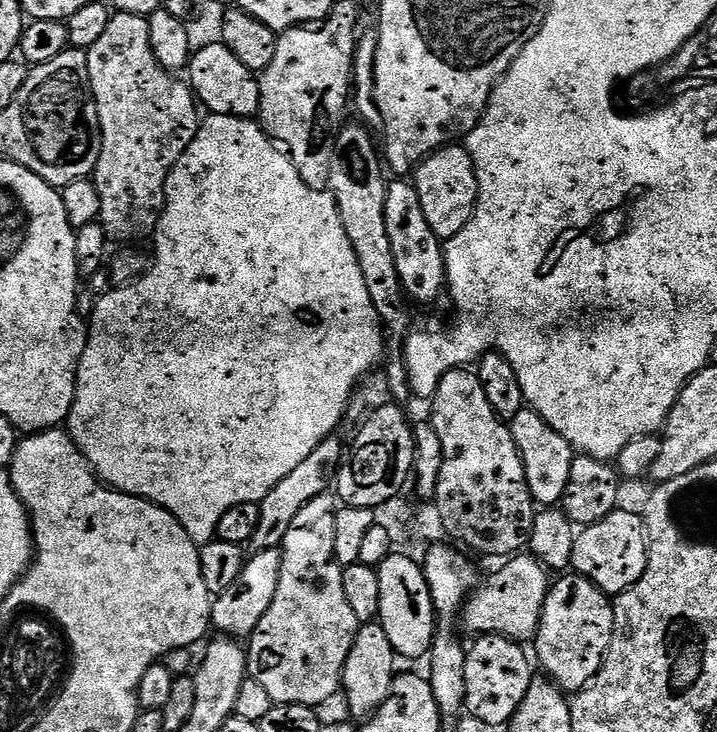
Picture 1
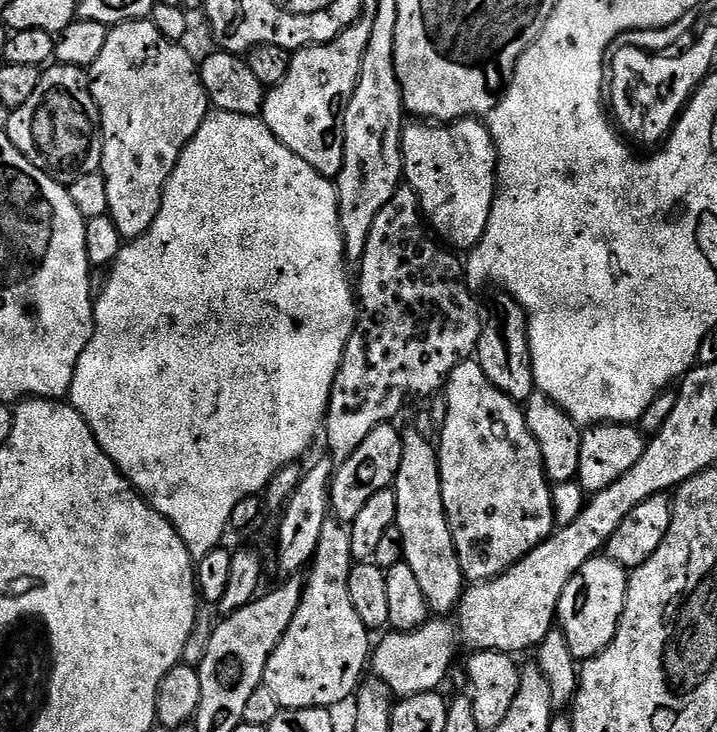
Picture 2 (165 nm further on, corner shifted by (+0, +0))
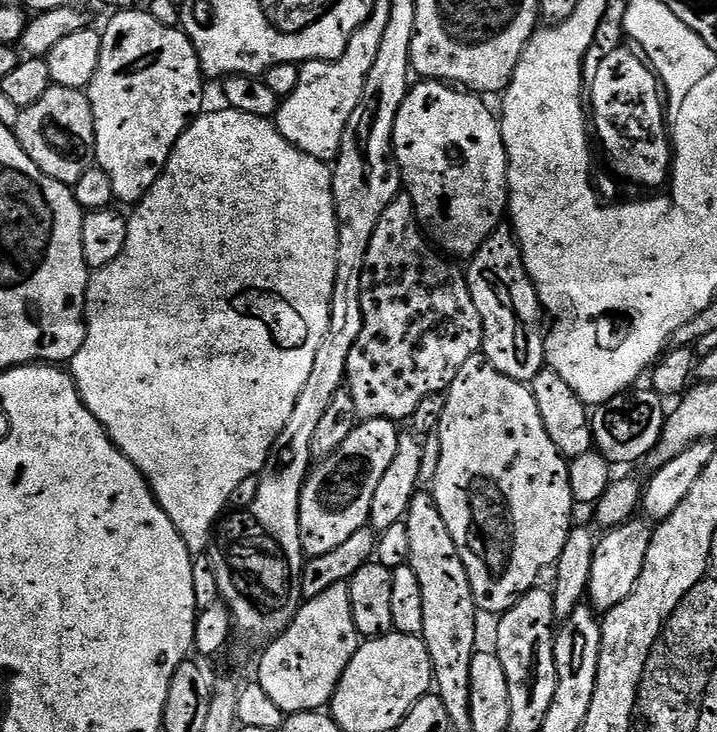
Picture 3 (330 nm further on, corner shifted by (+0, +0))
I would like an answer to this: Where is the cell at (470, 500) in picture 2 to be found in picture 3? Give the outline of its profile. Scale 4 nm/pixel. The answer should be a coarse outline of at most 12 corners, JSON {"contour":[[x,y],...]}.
{"contour":[[477,354],[444,396],[430,494],[481,613],[572,533],[568,460]]}

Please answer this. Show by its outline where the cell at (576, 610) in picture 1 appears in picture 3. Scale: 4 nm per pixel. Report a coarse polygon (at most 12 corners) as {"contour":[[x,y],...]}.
{"contour":[[643,519],[599,537],[586,593],[603,614],[634,590],[653,529]]}

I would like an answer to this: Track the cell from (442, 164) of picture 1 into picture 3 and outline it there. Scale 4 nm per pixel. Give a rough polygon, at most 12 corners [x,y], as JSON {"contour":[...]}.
{"contour":[[409,87],[392,151],[425,233],[471,258],[508,155],[479,95]]}

